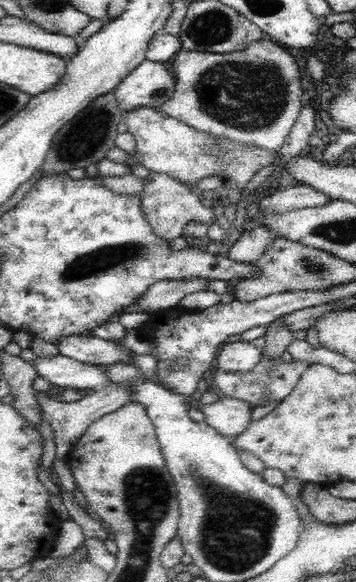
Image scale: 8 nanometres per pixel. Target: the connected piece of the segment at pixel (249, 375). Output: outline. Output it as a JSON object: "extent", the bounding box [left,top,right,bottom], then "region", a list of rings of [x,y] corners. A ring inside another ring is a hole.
{"extent":[211,351,312,411],"region":[[[261,351],[260,361],[250,371],[239,373],[217,370],[211,388],[221,396],[241,399],[253,411],[258,407],[266,407],[275,402],[281,403],[281,401],[287,399],[297,389],[297,382],[299,382],[299,379],[303,379],[303,373],[307,369],[311,369],[312,365],[305,361],[293,359],[289,363],[282,359],[269,360],[264,351]]]}

